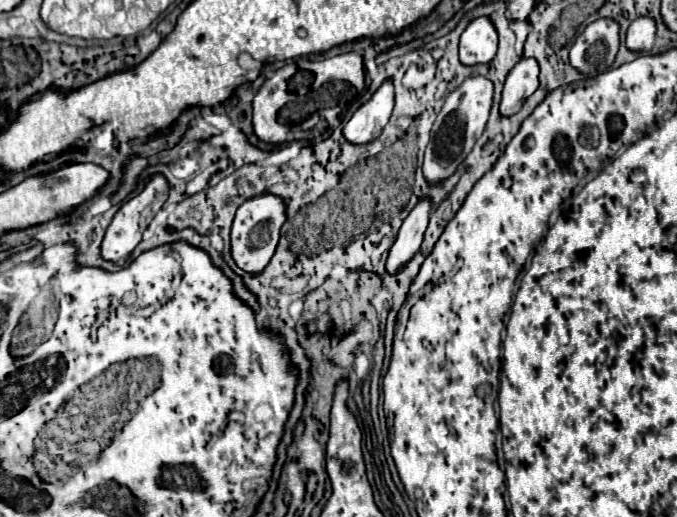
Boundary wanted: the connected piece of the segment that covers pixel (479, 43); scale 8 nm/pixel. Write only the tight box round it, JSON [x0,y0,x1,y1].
[460,16,498,66]

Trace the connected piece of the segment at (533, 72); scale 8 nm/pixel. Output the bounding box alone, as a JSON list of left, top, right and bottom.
[500,58,540,116]

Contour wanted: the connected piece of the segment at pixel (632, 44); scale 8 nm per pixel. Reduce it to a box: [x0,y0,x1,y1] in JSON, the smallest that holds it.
[626,16,656,52]

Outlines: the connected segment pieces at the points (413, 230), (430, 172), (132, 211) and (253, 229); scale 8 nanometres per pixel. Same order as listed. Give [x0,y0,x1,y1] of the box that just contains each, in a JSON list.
[[386,196,430,272],[424,74,494,184],[102,174,170,264],[232,194,286,272]]

